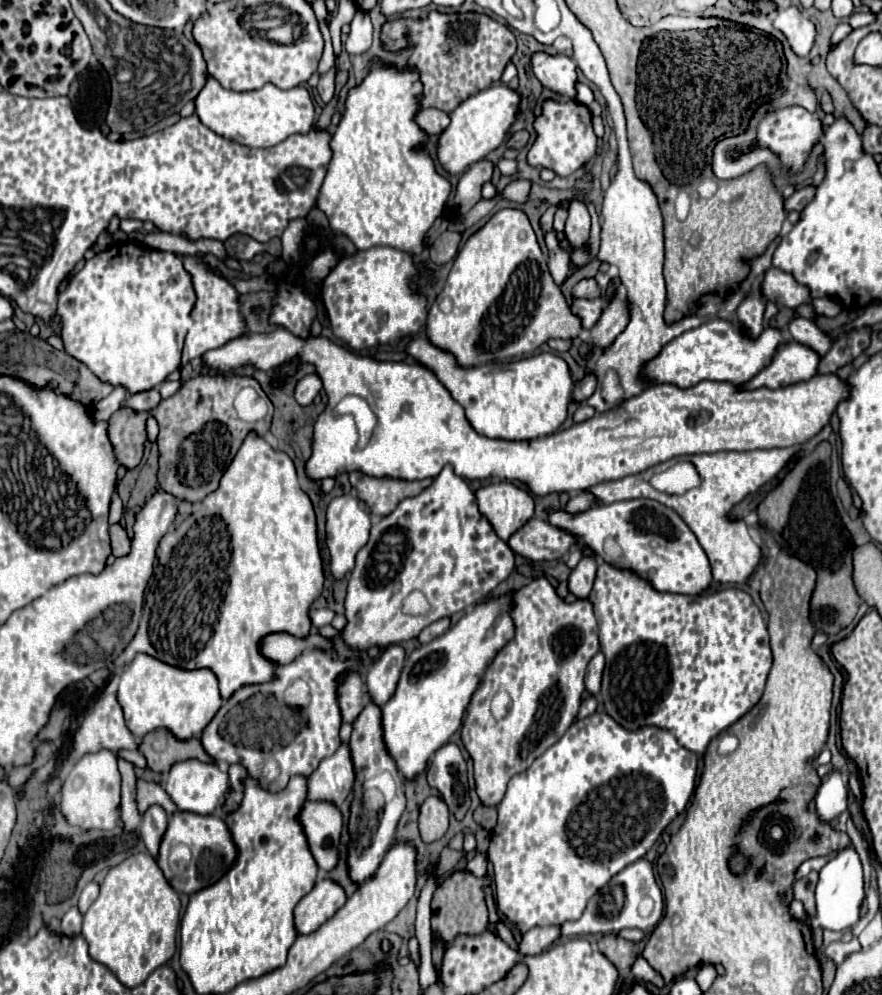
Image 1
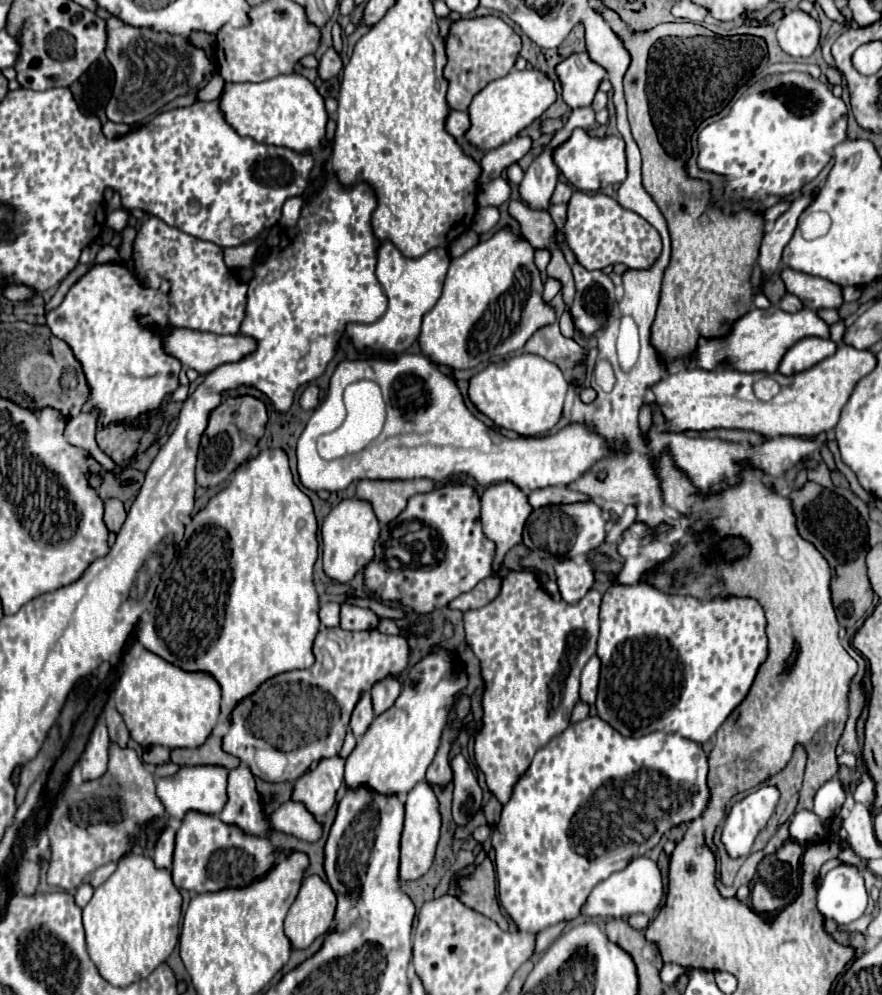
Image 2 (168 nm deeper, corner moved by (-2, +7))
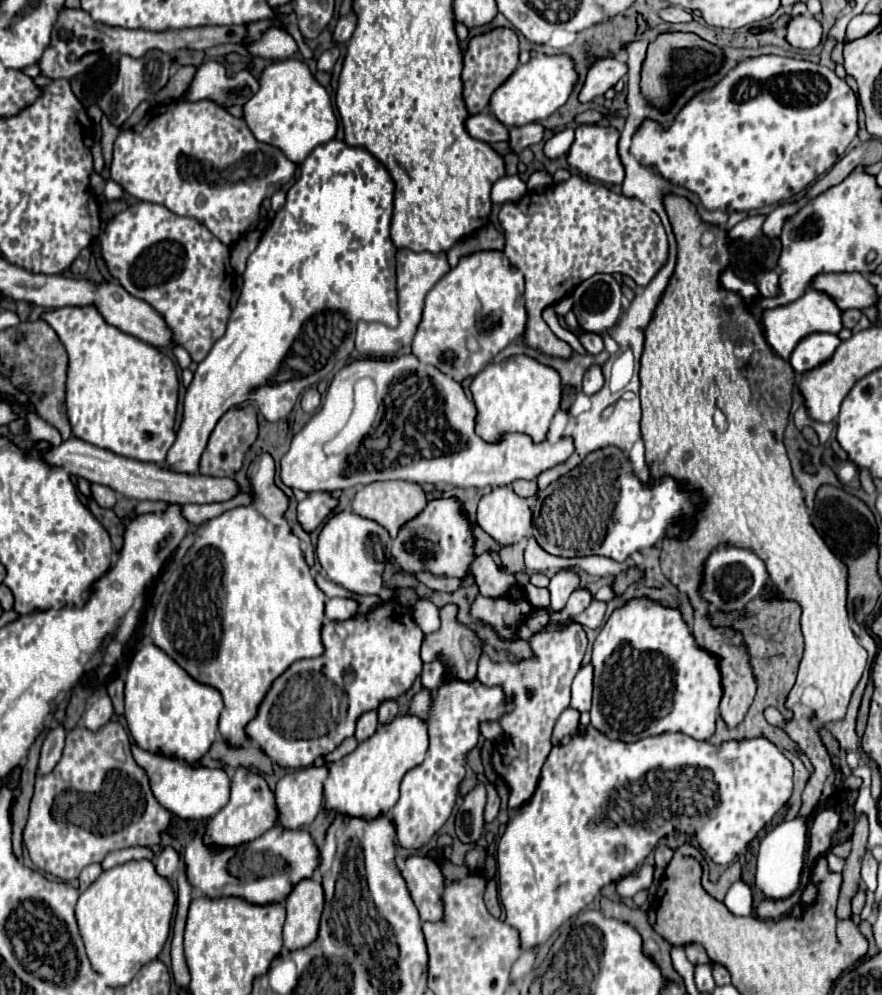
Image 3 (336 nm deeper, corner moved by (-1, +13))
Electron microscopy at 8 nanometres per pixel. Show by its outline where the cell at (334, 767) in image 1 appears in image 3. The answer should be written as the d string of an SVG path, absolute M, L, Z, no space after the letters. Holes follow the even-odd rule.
M327 765L305 767L287 773L279 779L275 789L277 809L281 811L281 823L289 829L313 823L323 803L323 779L327 779Z

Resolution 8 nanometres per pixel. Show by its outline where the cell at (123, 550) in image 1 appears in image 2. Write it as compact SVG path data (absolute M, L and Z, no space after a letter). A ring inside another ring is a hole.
M106 499L104 501L104 523L110 531L118 533L120 527L124 525L124 519L126 519L126 511L124 511L124 505L122 501L118 499Z

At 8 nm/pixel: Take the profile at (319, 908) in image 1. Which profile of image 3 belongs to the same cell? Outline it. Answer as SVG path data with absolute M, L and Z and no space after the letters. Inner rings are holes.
M303 879L293 887L285 901L287 921L283 927L283 943L289 951L303 949L315 941L323 903L325 895L319 881Z

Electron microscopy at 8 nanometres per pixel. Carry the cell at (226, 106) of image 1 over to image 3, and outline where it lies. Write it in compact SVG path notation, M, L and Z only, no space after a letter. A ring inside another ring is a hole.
M297 59L271 63L259 77L259 91L243 105L243 119L257 141L279 147L293 163L303 163L321 143L335 137L337 119L325 87L311 75L309 67Z

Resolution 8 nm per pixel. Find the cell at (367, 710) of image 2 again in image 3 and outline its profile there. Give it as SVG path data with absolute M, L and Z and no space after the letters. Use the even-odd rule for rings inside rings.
M365 711L365 713L357 719L355 739L357 739L357 741L369 739L369 737L375 733L377 725L379 725L379 721L377 721L377 711Z

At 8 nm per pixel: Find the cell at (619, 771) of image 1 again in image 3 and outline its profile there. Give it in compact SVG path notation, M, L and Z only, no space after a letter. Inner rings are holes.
M591 725L585 735L575 729L567 745L553 745L535 795L513 811L499 839L497 877L505 921L519 929L523 949L541 947L557 927L585 909L601 887L633 873L669 831L683 831L697 839L705 857L715 863L733 863L789 799L791 775L789 759L767 739L741 741L735 751L735 743L715 747L683 733L619 743Z

